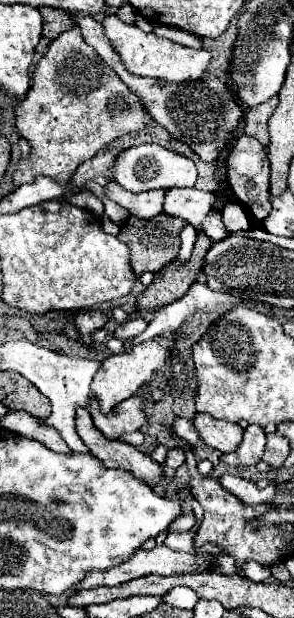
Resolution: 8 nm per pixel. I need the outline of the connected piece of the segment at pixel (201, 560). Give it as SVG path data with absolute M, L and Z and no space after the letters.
M165 544L155 546L153 550L135 550L135 554L119 564L113 566L109 570L91 570L85 574L85 578L77 584L77 590L89 590L89 588L97 588L97 586L119 586L123 582L141 578L141 576L149 576L149 574L161 574L161 576L173 576L173 574L197 574L197 572L205 572L211 570L213 566L213 556L197 556L197 554L187 554L187 552L175 552L171 548L167 548Z

